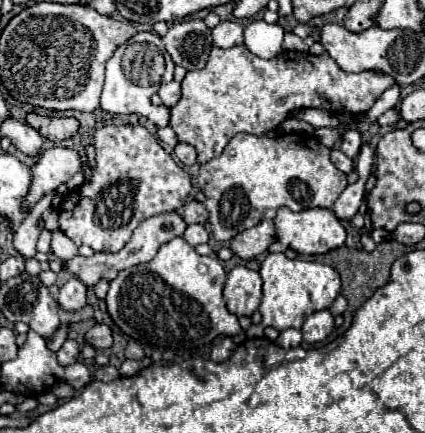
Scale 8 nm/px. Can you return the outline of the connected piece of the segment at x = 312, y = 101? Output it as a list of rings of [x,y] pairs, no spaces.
[[[244,44],[228,48],[228,50],[212,48],[208,62],[202,70],[186,72],[182,80],[182,98],[172,108],[170,128],[176,132],[180,142],[186,142],[196,148],[198,162],[204,164],[220,156],[226,144],[236,134],[246,132],[246,134],[262,136],[264,132],[278,128],[294,110],[318,108],[324,112],[334,112],[334,116],[340,116],[340,114],[350,114],[354,118],[362,116],[374,106],[374,102],[390,86],[394,86],[394,78],[382,72],[372,72],[372,70],[358,72],[358,74],[344,72],[336,62],[332,62],[328,52],[322,52],[320,56],[312,56],[308,52],[282,52],[270,60],[262,60],[254,56],[250,50],[246,50]]]

